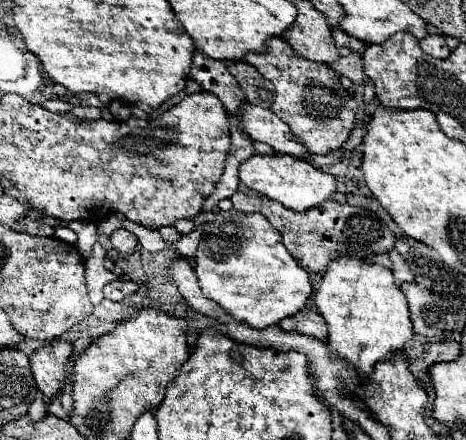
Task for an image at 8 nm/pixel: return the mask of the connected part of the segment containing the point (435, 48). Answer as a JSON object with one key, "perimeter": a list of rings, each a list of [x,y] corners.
{"perimeter":[[[428,36],[428,38],[424,38],[424,40],[420,40],[420,46],[422,46],[422,50],[426,52],[426,54],[430,54],[430,56],[434,56],[434,58],[448,58],[450,56],[450,48],[446,46],[446,42],[444,42],[444,38],[440,38],[440,36]]]}

